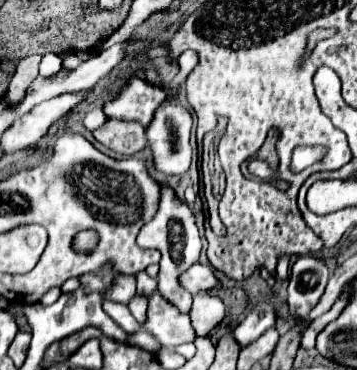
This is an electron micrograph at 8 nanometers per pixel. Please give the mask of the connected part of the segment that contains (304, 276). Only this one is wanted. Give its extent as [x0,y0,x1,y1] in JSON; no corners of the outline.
[289,255,329,317]

